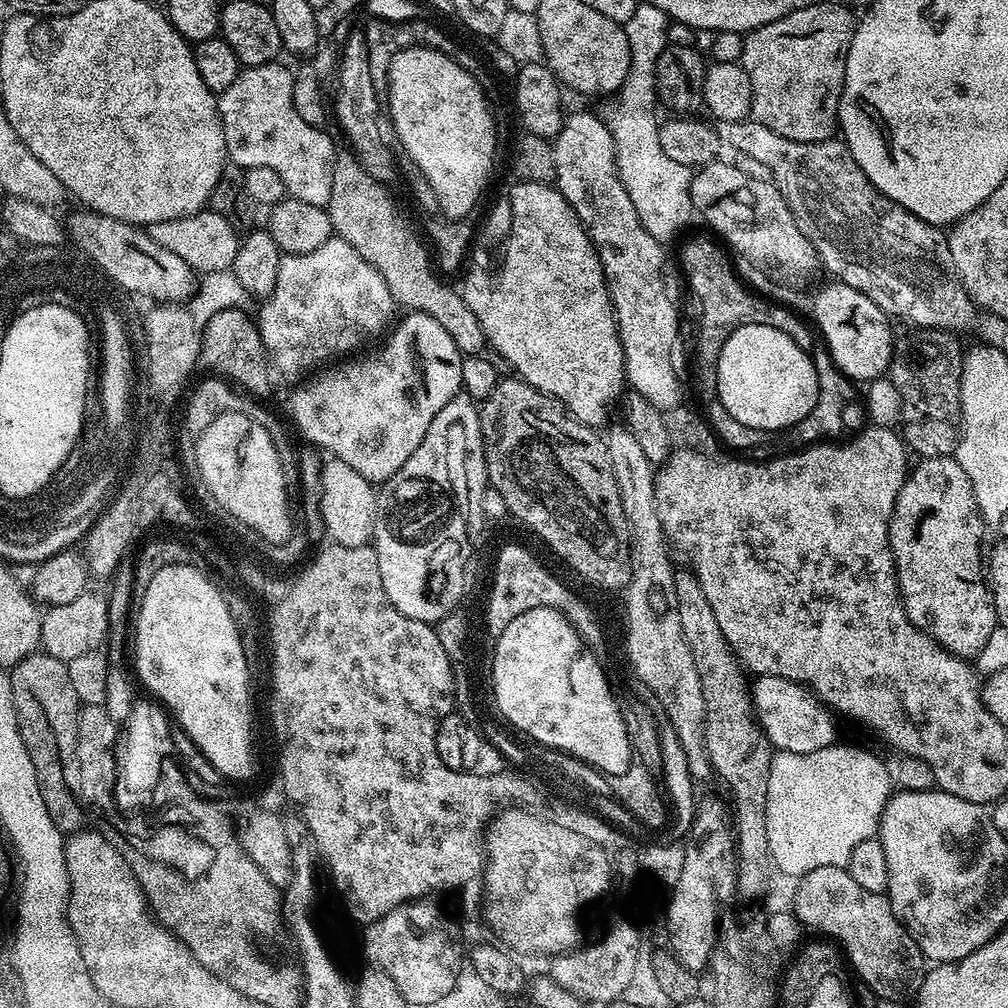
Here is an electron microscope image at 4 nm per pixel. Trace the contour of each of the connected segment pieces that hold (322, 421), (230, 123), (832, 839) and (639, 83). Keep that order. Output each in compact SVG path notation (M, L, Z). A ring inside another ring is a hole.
M409 311L407 315L400 325L397 323L387 333L388 341L381 346L380 352L365 360L349 359L325 367L313 375L317 375L313 380L306 381L292 392L292 420L297 430L310 443L321 444L329 457L346 462L346 466L354 466L362 478L373 482L386 481L402 470L406 458L410 458L410 454L418 450L418 442L426 438L426 430L430 430L430 422L438 410L446 406L462 388L464 356L454 338L450 338L450 334L446 334L444 327L434 322L430 314Z
M273 62L254 66L241 67L238 78L226 91L219 93L220 117L222 130L226 138L228 160L236 163L240 170L247 170L254 166L266 166L278 174L284 183L284 191L291 199L310 202L310 206L327 208L330 202L331 183L334 181L335 160L338 153L337 146L327 136L323 127L308 125L298 114L294 106L293 88L294 72L288 69L284 62Z
M837 742L810 754L777 751L770 762L766 832L773 865L800 878L824 866L845 867L854 848L873 839L894 790L894 776L872 752Z
M646 2L637 3L634 14L625 22L624 33L626 42L630 42L630 70L626 74L624 84L615 97L616 105L606 115L606 123L610 134L614 138L616 147L616 165L622 186L626 186L626 194L630 194L630 202L634 202L634 210L638 210L638 218L647 232L661 242L668 242L671 236L676 236L688 224L688 219L694 216L692 206L692 195L690 186L694 175L693 169L673 162L664 151L662 142L658 142L661 121L656 120L652 113L652 107L657 107L658 97L656 95L656 67L658 66L658 54L666 50L668 43L668 25L670 17L658 6L650 6Z

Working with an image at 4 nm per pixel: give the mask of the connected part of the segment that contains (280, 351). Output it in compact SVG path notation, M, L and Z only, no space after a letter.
M339 238L327 240L318 246L318 250L310 250L310 254L285 255L280 262L273 292L261 304L264 305L260 308L258 323L262 342L271 363L275 367L277 364L284 372L304 372L307 368L316 370L337 358L347 357L352 354L347 352L362 347L380 331L383 333L393 323L392 315L398 311L382 274L378 274L378 270L374 270L370 262L350 246L350 242Z

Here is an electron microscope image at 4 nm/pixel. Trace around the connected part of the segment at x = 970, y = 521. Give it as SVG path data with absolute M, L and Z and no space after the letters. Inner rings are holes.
M929 456L913 467L896 499L892 521L888 523L888 544L896 567L896 581L904 609L916 628L923 630L946 651L956 656L976 658L998 628L996 604L986 583L986 525L980 516L970 478L952 456Z

